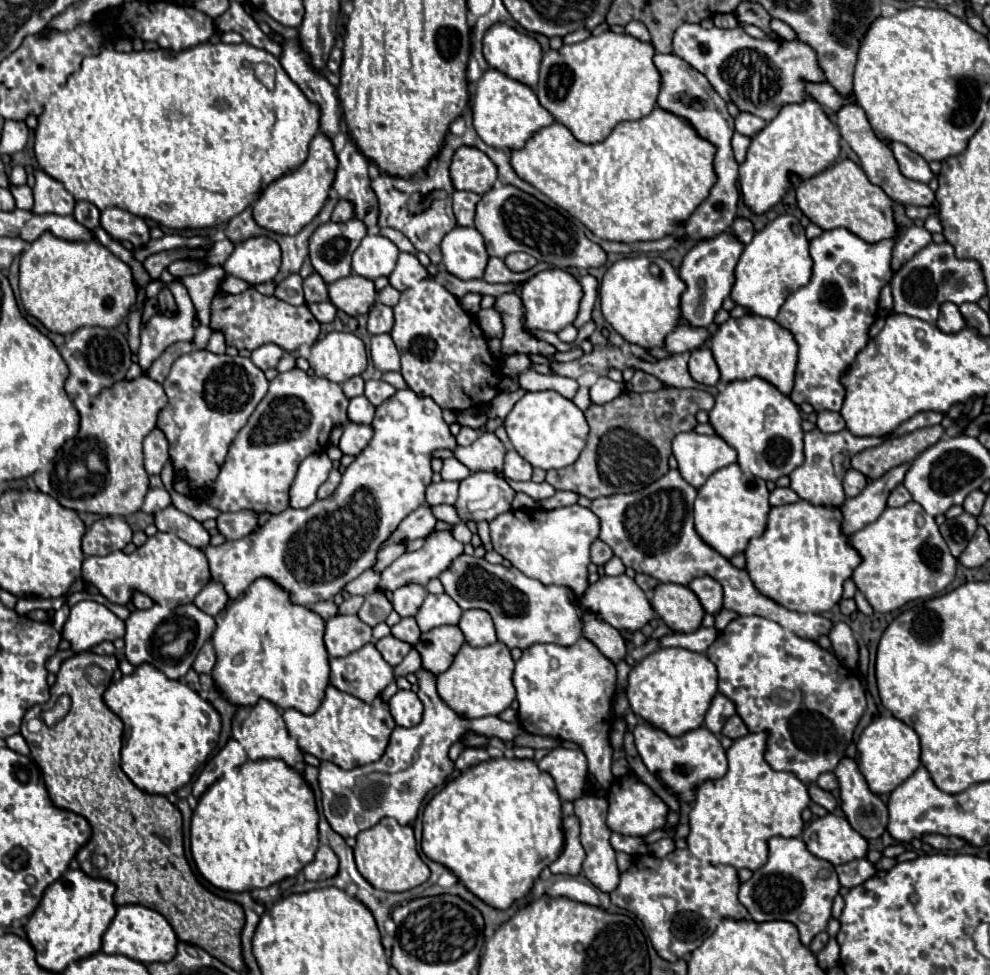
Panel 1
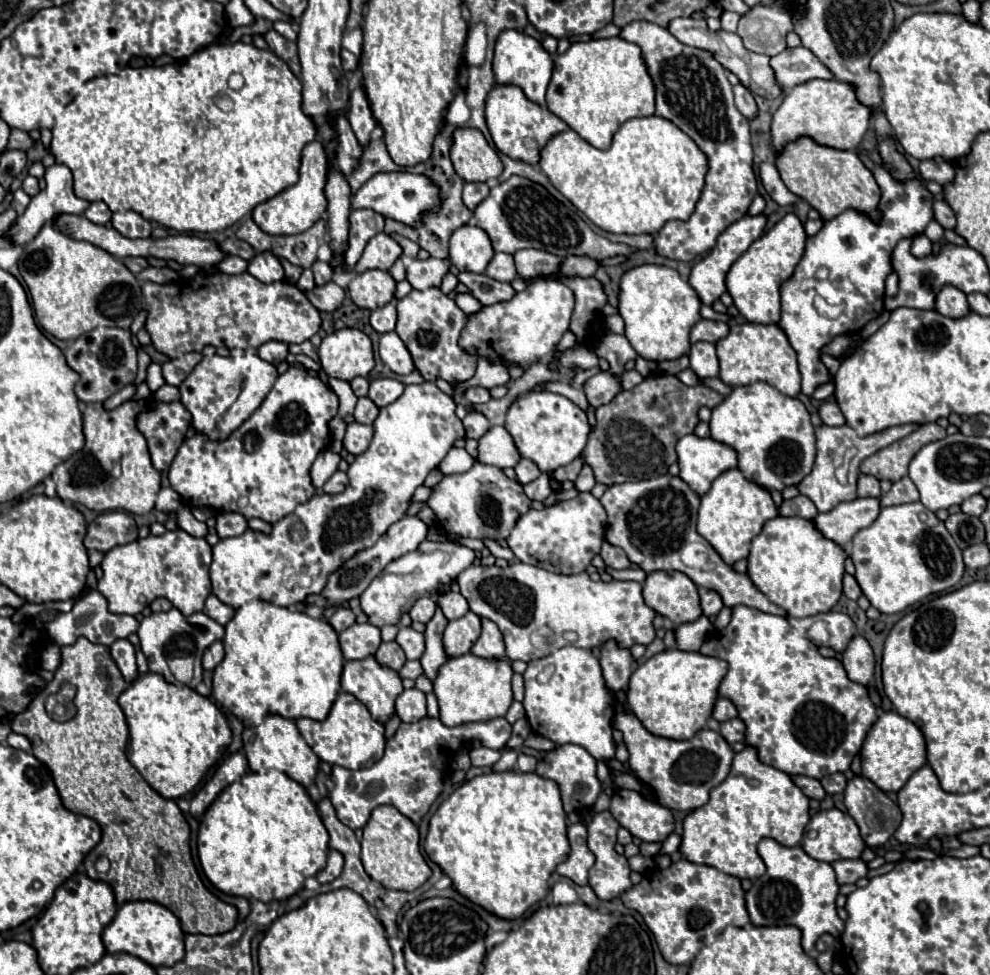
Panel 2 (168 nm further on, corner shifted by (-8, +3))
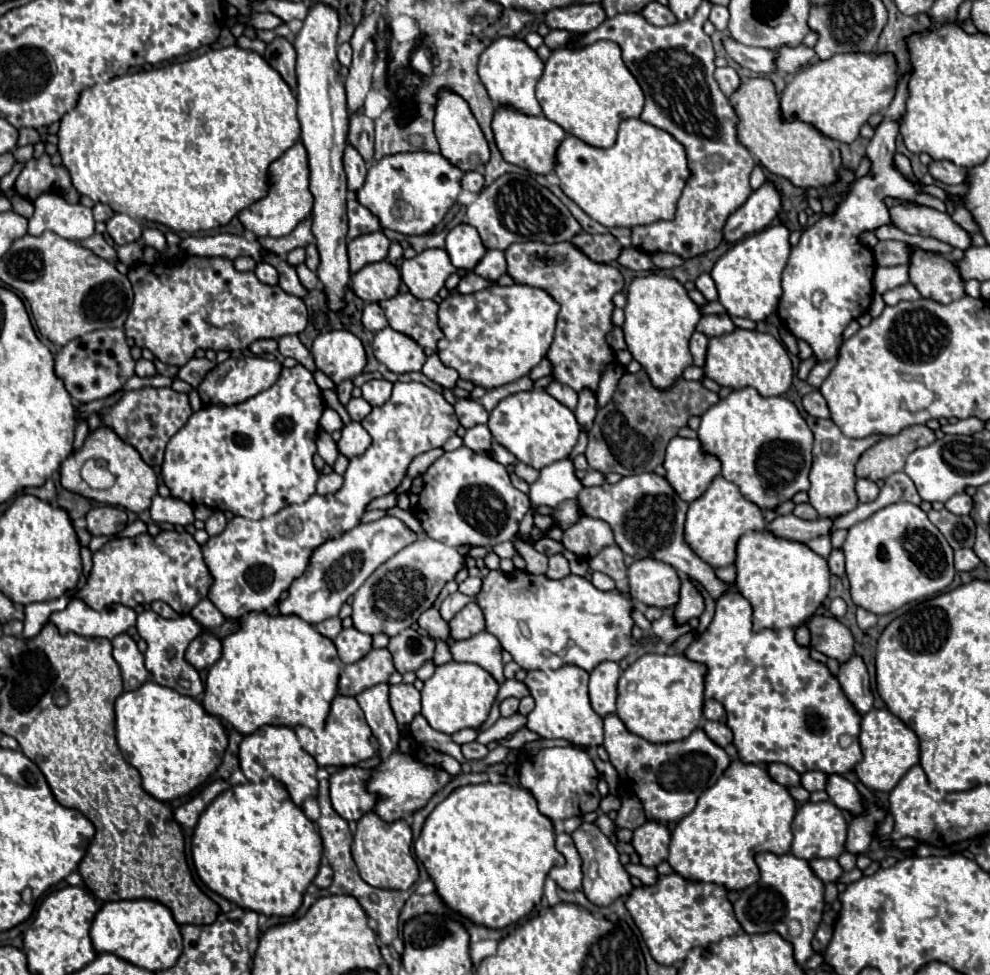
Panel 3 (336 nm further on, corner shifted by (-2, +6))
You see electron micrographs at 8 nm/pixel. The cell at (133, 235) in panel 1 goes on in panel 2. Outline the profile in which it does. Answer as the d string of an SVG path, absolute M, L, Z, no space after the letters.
M125 211L125 213L113 213L111 225L129 239L139 239L139 237L149 237L151 235L151 225L147 219L143 219L135 211Z

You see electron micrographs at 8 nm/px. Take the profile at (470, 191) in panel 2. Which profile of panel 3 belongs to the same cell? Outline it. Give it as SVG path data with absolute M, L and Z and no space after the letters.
M467 172L465 176L463 176L463 180L461 180L461 186L463 186L463 190L469 190L469 192L481 192L483 190L483 176L479 174L479 172Z

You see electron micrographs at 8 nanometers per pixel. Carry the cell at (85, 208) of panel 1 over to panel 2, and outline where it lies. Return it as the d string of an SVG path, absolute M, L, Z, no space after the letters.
M97 201L97 203L91 203L91 207L87 209L87 213L85 213L85 217L89 219L89 221L93 221L93 223L97 223L97 225L107 225L109 221L111 221L111 211L109 211L109 207L105 205L105 203L101 203L101 201Z

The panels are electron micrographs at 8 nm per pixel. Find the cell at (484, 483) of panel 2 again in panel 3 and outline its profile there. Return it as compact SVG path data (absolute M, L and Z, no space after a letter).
M461 446L455 452L445 452L427 472L417 476L409 490L409 500L411 500L411 512L417 520L421 520L421 526L425 528L427 536L447 546L473 544L491 548L499 542L513 540L513 536L519 530L519 522L531 510L529 496L525 496L511 484L505 466L495 462L489 454L475 454L465 446Z

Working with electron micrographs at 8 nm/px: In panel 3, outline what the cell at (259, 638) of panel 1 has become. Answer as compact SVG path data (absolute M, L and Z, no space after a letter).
M249 612L241 616L237 624L239 628L221 640L223 654L209 668L203 708L209 714L233 724L241 734L251 734L265 724L289 728L303 724L311 730L321 730L329 714L331 700L337 694L337 680L341 674L341 660L335 644L323 634L317 634L315 626L299 616L271 616L269 612Z

